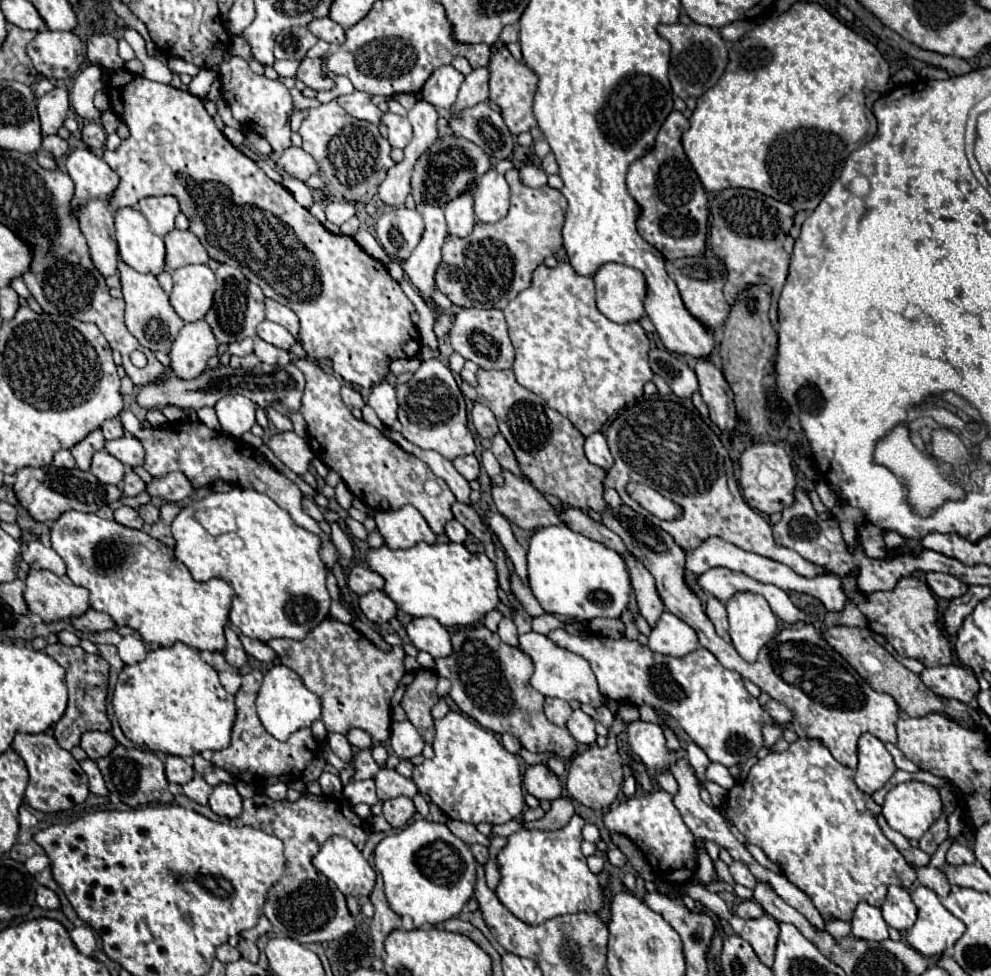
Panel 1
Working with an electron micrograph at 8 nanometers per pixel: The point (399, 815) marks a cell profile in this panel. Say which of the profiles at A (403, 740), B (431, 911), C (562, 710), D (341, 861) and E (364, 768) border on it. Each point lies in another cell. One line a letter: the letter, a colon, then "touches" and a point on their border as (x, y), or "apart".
A: apart
B: touches (403, 827)
C: apart
D: apart
E: apart

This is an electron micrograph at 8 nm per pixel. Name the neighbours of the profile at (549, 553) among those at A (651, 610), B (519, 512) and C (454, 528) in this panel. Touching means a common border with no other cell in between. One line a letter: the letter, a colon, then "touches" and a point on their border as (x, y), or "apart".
A: touches (629, 576)
B: touches (547, 526)
C: apart

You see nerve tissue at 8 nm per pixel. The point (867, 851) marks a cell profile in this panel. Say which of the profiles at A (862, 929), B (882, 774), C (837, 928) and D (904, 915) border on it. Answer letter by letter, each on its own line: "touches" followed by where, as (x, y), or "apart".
A: touches (866, 903)
B: touches (857, 785)
C: touches (838, 919)
D: touches (888, 888)

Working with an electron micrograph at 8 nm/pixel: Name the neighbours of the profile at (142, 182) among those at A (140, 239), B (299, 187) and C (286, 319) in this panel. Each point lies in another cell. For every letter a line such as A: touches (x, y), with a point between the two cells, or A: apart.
A: touches (125, 206)
B: touches (293, 197)
C: touches (289, 308)

